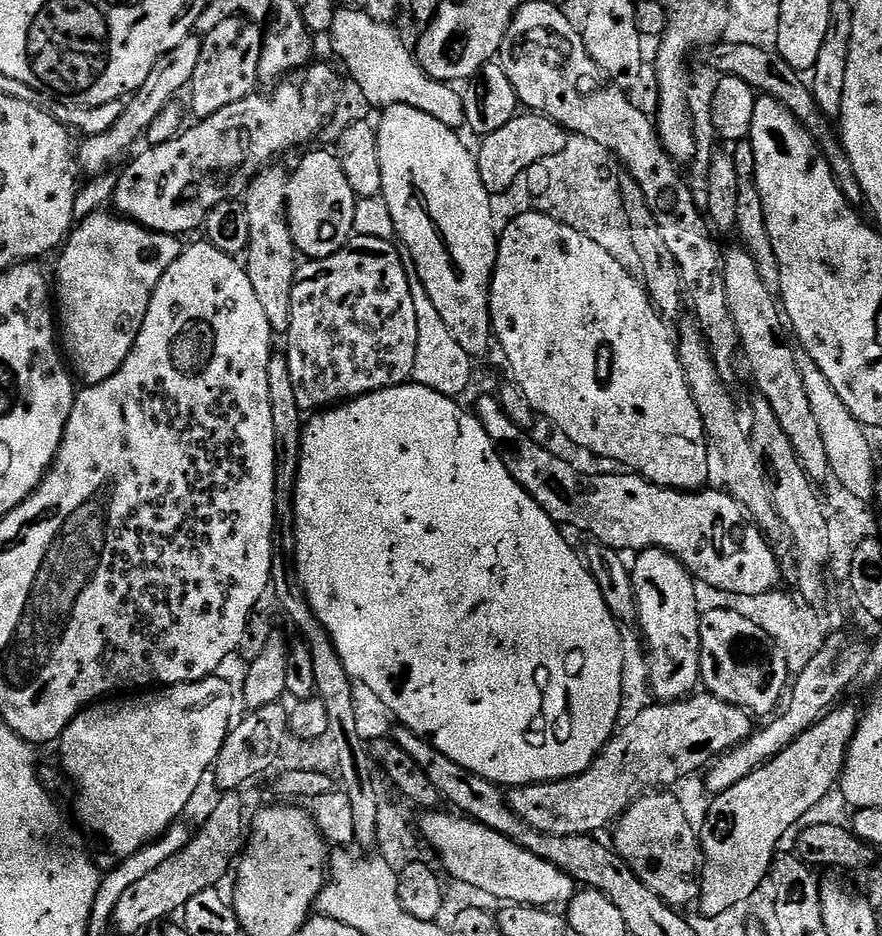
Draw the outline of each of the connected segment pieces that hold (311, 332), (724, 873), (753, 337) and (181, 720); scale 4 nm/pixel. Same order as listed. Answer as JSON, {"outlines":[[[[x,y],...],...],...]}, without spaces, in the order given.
{"outlines":[[[[353,235],[334,254],[321,260],[309,259],[297,267],[290,326],[286,333],[286,355],[301,413],[312,414],[368,392],[393,388],[412,380],[414,358],[418,354],[418,314],[414,314],[405,257],[398,248],[396,253],[395,247],[397,245],[391,240]]],[[[843,704],[833,707],[790,742],[788,748],[712,800],[704,832],[702,828],[699,833],[702,845],[699,915],[723,914],[731,907],[747,905],[760,883],[769,879],[782,834],[796,827],[808,810],[837,787],[844,759],[848,757],[848,744],[861,717],[854,705]]],[[[737,246],[729,252],[725,251],[722,259],[726,302],[730,302],[730,314],[734,318],[734,326],[738,326],[742,356],[746,364],[748,360],[752,380],[756,383],[755,391],[764,396],[766,402],[770,402],[770,410],[774,410],[774,418],[778,418],[778,426],[786,430],[786,438],[790,438],[790,442],[793,443],[797,458],[809,479],[813,482],[829,479],[832,467],[826,458],[826,445],[822,442],[817,421],[810,412],[806,387],[798,372],[797,363],[794,362],[793,341],[790,339],[781,305],[773,289],[764,283],[756,259],[743,247]]],[[[213,674],[205,680],[191,680],[188,684],[169,684],[157,687],[155,690],[144,690],[139,694],[124,694],[119,698],[104,698],[94,704],[89,704],[83,708],[78,715],[66,726],[66,730],[59,738],[60,760],[64,763],[64,768],[68,771],[68,776],[80,787],[80,793],[76,796],[76,812],[80,815],[80,820],[84,824],[96,824],[99,820],[104,820],[104,848],[113,856],[113,861],[119,862],[143,848],[145,844],[151,844],[161,836],[167,828],[172,827],[181,819],[180,816],[188,808],[188,803],[196,796],[196,791],[200,788],[200,783],[204,780],[204,775],[209,775],[210,769],[215,765],[218,754],[226,742],[228,733],[234,723],[232,717],[232,707],[238,704],[238,696],[232,688],[223,680],[223,675]]]]}

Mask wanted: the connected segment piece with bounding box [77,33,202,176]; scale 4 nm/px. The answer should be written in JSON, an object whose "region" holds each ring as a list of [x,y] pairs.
{"region":[[[195,33],[188,35],[175,47],[168,51],[154,64],[150,75],[136,93],[133,93],[126,102],[126,108],[110,129],[104,133],[93,134],[85,137],[81,145],[77,147],[77,163],[79,167],[88,172],[87,175],[99,175],[110,164],[114,163],[139,137],[147,133],[150,125],[158,114],[170,104],[176,94],[182,92],[192,80],[194,69],[198,66],[198,59],[201,53],[202,38]]]}

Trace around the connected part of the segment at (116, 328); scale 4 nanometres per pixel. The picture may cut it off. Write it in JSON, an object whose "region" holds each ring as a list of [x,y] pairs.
{"region":[[[112,210],[91,212],[69,232],[68,239],[58,252],[60,261],[56,264],[54,280],[60,285],[55,285],[54,296],[58,301],[58,324],[62,329],[62,348],[67,363],[81,381],[84,379],[85,385],[106,382],[106,378],[113,376],[122,362],[126,362],[142,330],[152,292],[162,274],[166,274],[166,270],[170,270],[172,263],[180,257],[180,242],[175,236],[166,232],[152,232]]]}

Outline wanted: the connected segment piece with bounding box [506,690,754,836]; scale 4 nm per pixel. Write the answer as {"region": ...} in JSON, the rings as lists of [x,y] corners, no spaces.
{"region":[[[707,690],[697,691],[695,694],[684,697],[683,700],[669,700],[667,702],[652,702],[649,708],[644,708],[636,717],[633,718],[629,724],[621,723],[617,727],[616,731],[612,733],[612,737],[608,739],[608,743],[604,745],[602,751],[596,753],[596,761],[585,770],[582,774],[577,776],[571,776],[565,780],[544,780],[541,784],[517,784],[509,787],[506,792],[506,803],[511,808],[512,813],[518,817],[523,824],[530,826],[534,830],[538,830],[543,833],[544,836],[590,836],[593,834],[600,834],[600,831],[604,827],[611,825],[613,822],[620,819],[621,816],[627,812],[628,807],[636,801],[639,796],[644,795],[645,792],[651,792],[653,790],[664,790],[669,786],[668,784],[676,784],[683,776],[688,776],[691,772],[696,772],[707,769],[716,757],[721,753],[728,751],[731,748],[735,748],[736,745],[743,743],[754,731],[753,717],[744,709],[738,706],[726,702],[722,698],[713,696],[711,692]]]}

